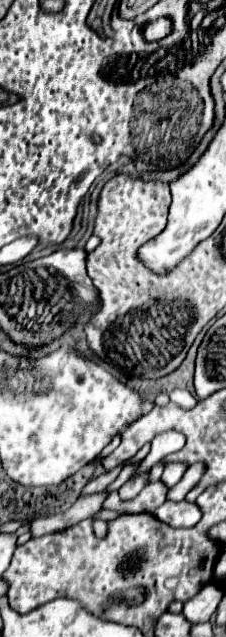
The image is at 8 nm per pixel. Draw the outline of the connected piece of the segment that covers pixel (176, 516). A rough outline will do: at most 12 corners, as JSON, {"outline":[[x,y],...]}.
{"outline":[[165,501],[153,511],[175,529],[193,527],[201,519],[189,501]]}

